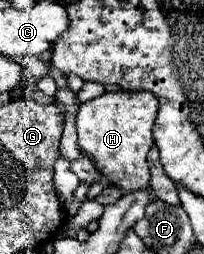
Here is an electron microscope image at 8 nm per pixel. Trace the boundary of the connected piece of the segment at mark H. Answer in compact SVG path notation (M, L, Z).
M116 91L104 93L80 105L78 111L78 147L92 155L98 171L110 179L112 185L126 193L144 189L150 183L150 169L146 155L154 145L152 127L158 115L158 99L148 91Z

